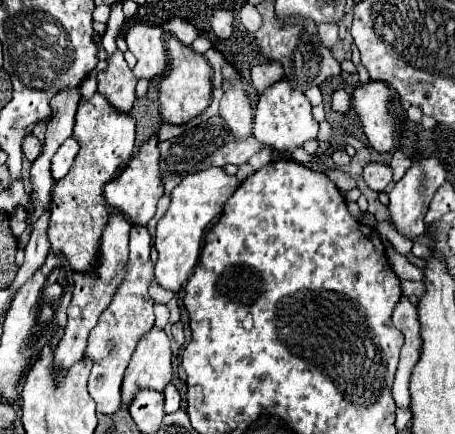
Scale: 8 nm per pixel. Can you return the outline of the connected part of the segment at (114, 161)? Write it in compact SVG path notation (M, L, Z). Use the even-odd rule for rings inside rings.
M96 92L90 100L80 98L80 106L76 112L76 122L74 122L74 132L72 138L76 138L76 142L80 144L80 150L74 158L74 164L70 166L68 174L56 182L56 186L52 188L52 222L48 228L48 238L50 238L50 246L54 252L62 252L72 270L76 272L86 272L94 266L96 256L98 256L98 246L100 246L100 234L106 226L108 220L108 204L104 202L104 186L116 178L120 166L124 166L130 158L132 158L132 150L134 150L134 122L130 114L118 112L100 92Z

